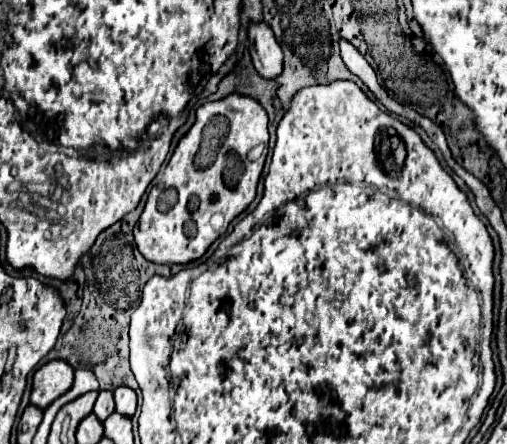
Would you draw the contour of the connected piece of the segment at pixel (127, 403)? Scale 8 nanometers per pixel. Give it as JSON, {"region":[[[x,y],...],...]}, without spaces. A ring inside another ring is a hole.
{"region":[[[120,386],[114,390],[114,400],[116,400],[116,412],[124,416],[134,416],[136,412],[136,394],[128,386]]]}

